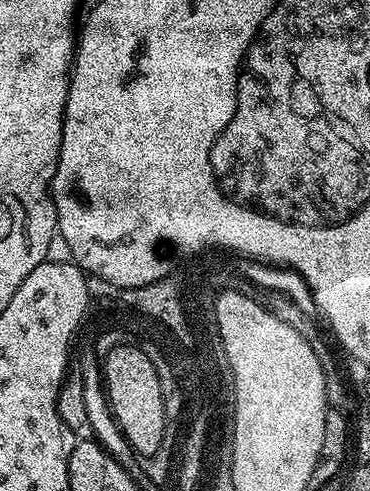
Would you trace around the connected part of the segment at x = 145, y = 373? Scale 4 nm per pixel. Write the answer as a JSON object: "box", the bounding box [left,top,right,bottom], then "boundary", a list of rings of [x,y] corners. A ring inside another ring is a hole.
{"box":[106,349,166,449],"boundary":[[[118,349],[118,353],[108,354],[110,365],[106,365],[106,377],[110,377],[110,397],[114,397],[114,409],[118,409],[118,418],[126,433],[130,433],[130,441],[138,445],[138,449],[158,449],[158,437],[162,437],[162,428],[166,425],[164,399],[156,394],[156,383],[152,371],[149,371],[150,361],[142,357],[142,353],[134,353],[134,349]]]}

